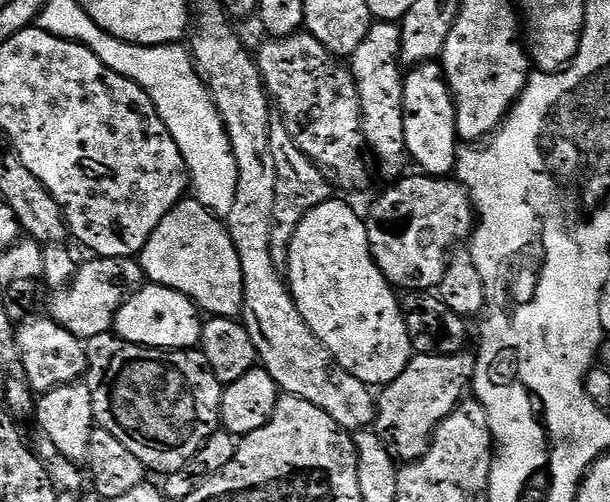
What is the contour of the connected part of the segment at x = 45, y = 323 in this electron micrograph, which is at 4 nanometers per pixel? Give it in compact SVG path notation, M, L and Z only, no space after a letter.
M35 316L19 325L18 351L31 390L39 395L69 382L79 381L87 373L86 342L49 316Z

